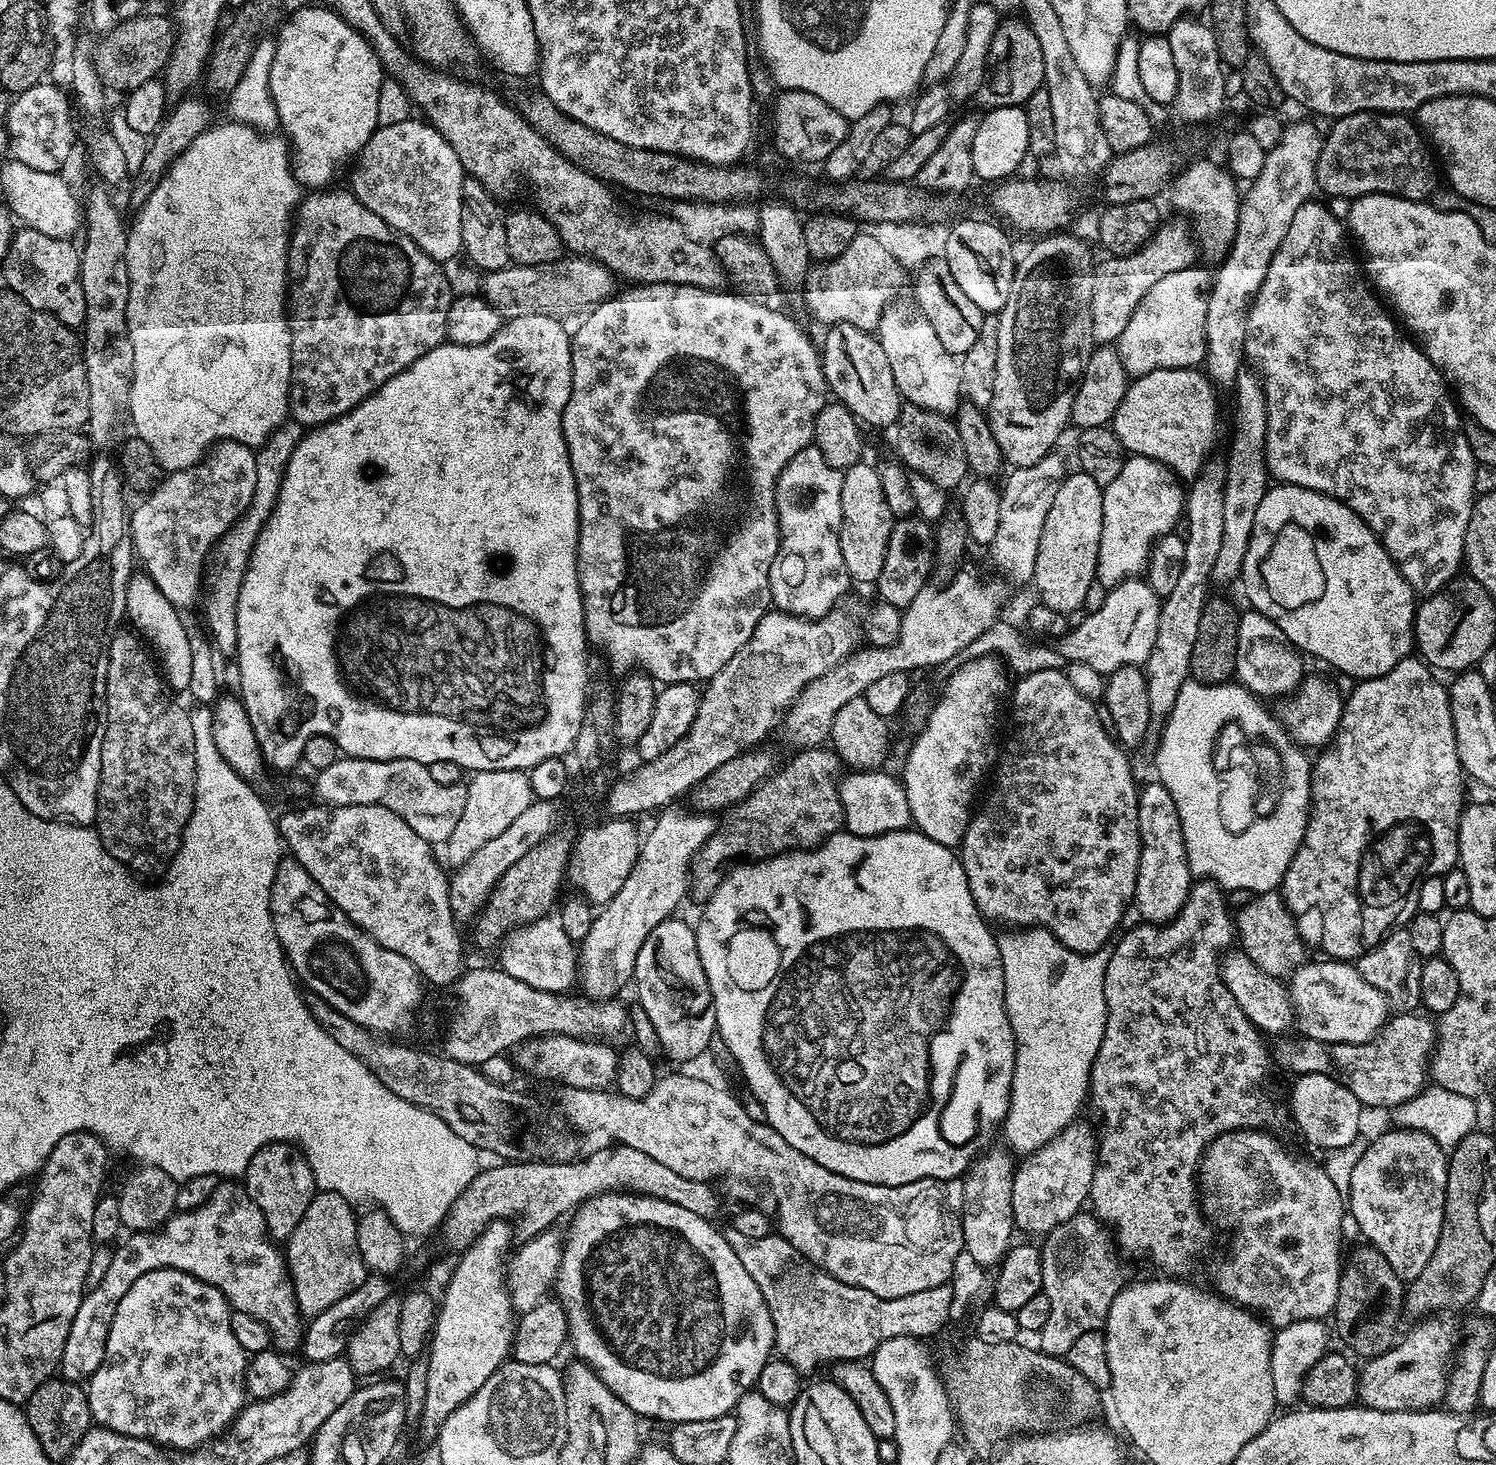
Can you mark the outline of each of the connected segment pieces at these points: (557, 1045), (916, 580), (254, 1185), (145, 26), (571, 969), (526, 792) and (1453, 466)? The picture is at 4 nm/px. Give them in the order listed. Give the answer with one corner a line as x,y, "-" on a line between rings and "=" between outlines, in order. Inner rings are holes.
533,1036
515,1049
516,1064
532,1076
542,1076
550,1080
561,1080
565,1089
608,1090
617,1083
617,1072
620,1069
621,1057
616,1054
611,1043
598,1040
579,1040
573,1036
=
913,514
897,519
892,526
890,542
886,546
886,562
882,562
882,574
878,574
874,588
880,591
879,599
901,610
906,610
918,590
929,583
936,564
936,534
928,520
=
295,1143
268,1144
260,1150
250,1162
242,1183
248,1189
250,1198
262,1210
268,1223
268,1233
276,1242
290,1239
318,1191
310,1162
=
139,14
121,22
103,40
100,50
94,54
99,80
111,91
131,92
144,82
155,79
167,67
174,43
174,24
169,17
160,14
=
555,915
543,916
541,920
530,922
526,926
516,928
498,949
499,967
503,968
510,978
518,978
518,982
526,982
526,986
534,986
547,992
567,993
572,983
578,980
578,944
567,936
563,923
=
486,770
477,772
467,781
468,797
466,798
466,810
462,812
462,818
458,820
458,826
454,826
454,834
446,841
448,848
448,860
461,866
475,854
490,838
498,838
526,806
533,802
532,784
528,780
528,772
524,770
=
1316,203
1303,204
1298,214
1294,214
1294,222
1290,222
1290,230
1286,238
1282,238
1282,246
1278,246
1270,262
1270,270
1266,272
1266,278
1252,300
1252,307
1248,310
1244,354
1249,361
1253,360
1251,363
1264,381
1265,398
1268,403
1264,457
1268,463
1268,471
1281,484
1297,484
1320,492
1323,496
1333,496
1335,500
1350,506
1350,510
1354,510
1354,514
1358,514
1358,518
1362,518
1366,526
1370,526
1370,530
1374,530
1379,536
1382,546
1390,554
1402,578
1406,578
1406,582
1417,597
1433,596
1451,580
1455,580
1461,571
1464,562
1466,526
1470,526
1470,514
1477,497
1474,478
1478,463
1471,452
1465,425
1462,419
1460,420
1462,412
1450,391
1448,381
1436,369
1434,362
1430,362
1430,358
1419,343
1405,335
1401,325
1390,315
1381,297
1370,287
1362,271
1361,261
1357,257
1355,260
1354,257
1347,256
1349,237
1346,235
1341,217
1339,220
1326,205

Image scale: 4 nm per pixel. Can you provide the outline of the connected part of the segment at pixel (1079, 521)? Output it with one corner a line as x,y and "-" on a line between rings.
1076,470
1074,474
1065,475
1064,480
1054,496
1054,503
1050,506
1046,523
1039,542
1038,556
1035,558
1033,585
1041,591
1039,600
1043,607
1055,612
1072,614
1086,600
1090,588
1097,579
1097,560
1099,558
1100,537
1103,528
1103,485
1096,483
1094,478
1085,472

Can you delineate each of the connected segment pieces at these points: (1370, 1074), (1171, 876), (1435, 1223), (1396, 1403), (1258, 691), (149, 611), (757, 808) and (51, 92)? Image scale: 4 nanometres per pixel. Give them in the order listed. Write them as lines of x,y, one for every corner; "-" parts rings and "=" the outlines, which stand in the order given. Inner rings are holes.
1419,1011
1414,1012
1398,1012
1388,1017
1388,1023
1380,1029
1380,1033
1374,1038
1370,1038
1366,1042
1358,1042
1357,1044
1351,1044
1350,1042
1318,1042
1314,1038
1309,1036
1302,1036
1299,1034
1293,1035
1293,1040
1288,1040
1290,1038
1280,1038
1277,1039
1274,1044
1274,1060
1277,1065
1281,1064
1286,1071
1292,1072
1296,1076
1305,1076
1306,1074
1326,1074
1326,1078
1334,1078
1334,1082
1338,1082
1342,1086
1346,1086
1346,1090
1350,1090
1350,1094
1354,1094
1354,1098
1358,1098
1358,1102
1365,1109
1368,1108
1385,1108
1385,1110
1391,1110
1396,1108
1398,1105
1405,1103
1408,1099
1414,1098
1416,1095
1420,1094
1430,1080
1430,1061
1432,1059
1432,1049
1436,1046
1436,1024
1433,1021
1428,1021
1427,1015
1420,1016
=
1153,782
1140,788
1138,834
1140,835
1140,857
1134,908
1140,911
1141,921
1149,924
1166,924
1176,917
1178,910
1182,910
1188,892
1192,889
1194,877
1190,870
1190,862
1186,858
1186,842
1182,834
1182,822
1178,818
1178,806
1174,806
1174,798
1170,795
1170,790
1162,783
=
1393,1127
1364,1148
1364,1153
1352,1164
1352,1173
1346,1184
1346,1208
1350,1220
1360,1227
1363,1239
1390,1262
1390,1270
1402,1281
1417,1278
1429,1262
1442,1233
1443,1207
1446,1201
1446,1182
1449,1153
1440,1148
1429,1134
1414,1129
=
1424,1318
1419,1321
1404,1337
1401,1335
1398,1342
1393,1343
1380,1356
1371,1357
1365,1368
1359,1369
1358,1400
1363,1407
1373,1408
1376,1411
1406,1411
1412,1409
1422,1412
1424,1409
1435,1409
1443,1401
1448,1389
1448,1373
1454,1360
1454,1353
1458,1348
1456,1328
1444,1318
=
1244,610
1238,622
1238,658
1235,679
1243,684
1253,696
1276,696
1283,698
1300,685
1306,675
1305,657
1300,649
1288,641
1286,634
1266,614
1255,610
=
145,573
134,574
127,586
127,610
125,615
131,627
143,638
156,657
165,683
178,692
187,691
193,670
193,651
190,647
192,636
188,632
181,611
173,606
168,598
=
828,746
803,749
797,758
764,780
740,804
729,809
730,818
719,825
692,864
690,892
707,902
733,868
743,862
767,860
788,851
814,850
844,825
839,781
842,761
=
41,82
19,93
8,107
8,144
11,159
26,162
33,170
60,172
72,156
76,128
72,125
70,96
56,84

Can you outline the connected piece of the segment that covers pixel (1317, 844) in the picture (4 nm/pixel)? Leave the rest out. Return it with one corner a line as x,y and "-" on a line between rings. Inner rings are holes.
1408,655
1394,670
1385,676
1375,676
1369,680
1361,680
1352,693
1347,693
1344,700
1344,713
1338,722
1338,730
1332,736
1330,743
1315,757
1312,766
1312,805
1308,807
1308,825
1306,834
1302,838
1300,848
1294,854
1290,866
1284,875
1282,895
1284,905
1293,914
1306,910
1318,910
1324,916
1323,951
1329,957
1345,962
1355,961
1364,952
1369,952
1379,940
1384,939
1397,926
1407,925
1416,915
1419,906
1419,891
1427,876
1443,876
1451,868
1457,867
1460,858
1458,846
1458,830
1460,829
1460,815
1466,807
1464,800
1464,780
1466,773
1460,765
1458,746
1454,734
1454,718
1452,717
1452,698
1446,684
1439,680
1433,669
1424,663
1423,659
1415,655

